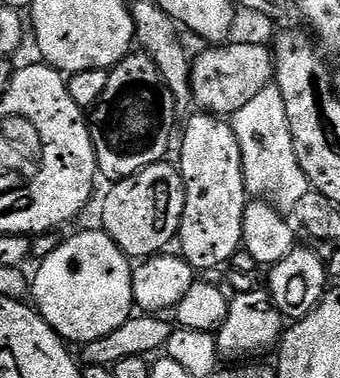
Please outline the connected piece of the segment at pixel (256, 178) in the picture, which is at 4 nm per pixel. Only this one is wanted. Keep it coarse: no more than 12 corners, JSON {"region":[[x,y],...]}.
{"region":[[282,89],[230,116],[249,196],[291,212],[310,188]]}

